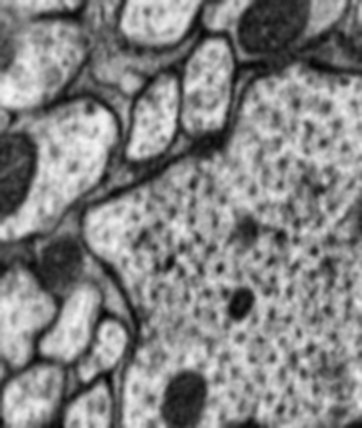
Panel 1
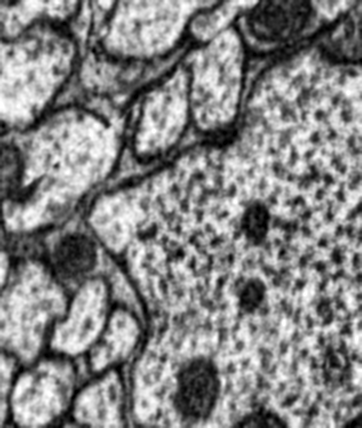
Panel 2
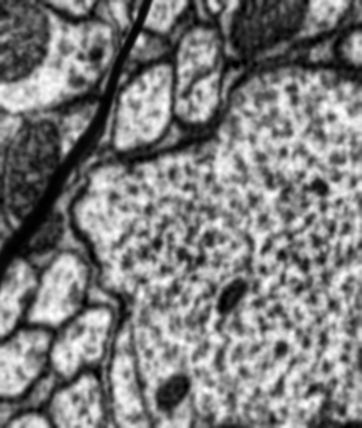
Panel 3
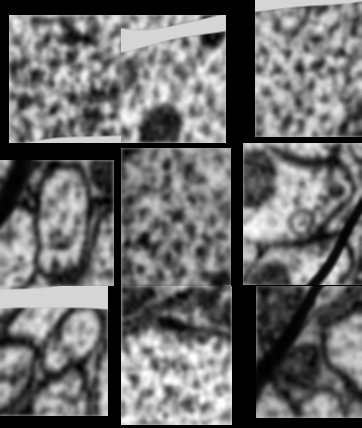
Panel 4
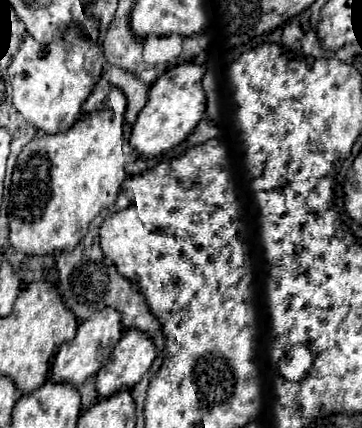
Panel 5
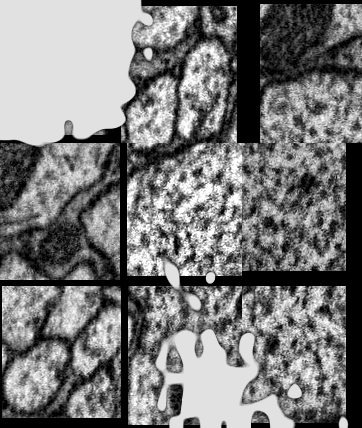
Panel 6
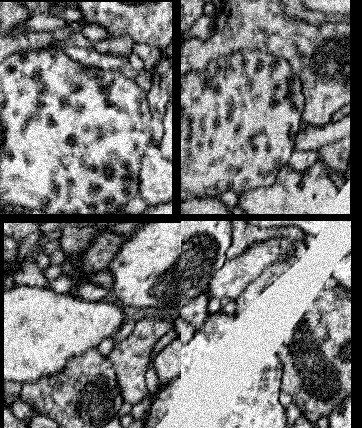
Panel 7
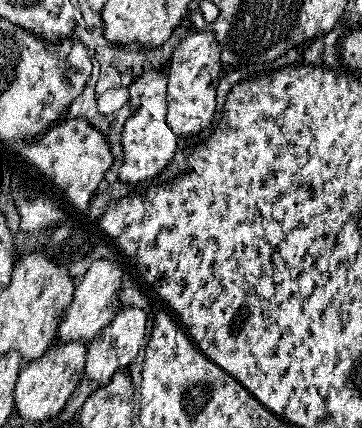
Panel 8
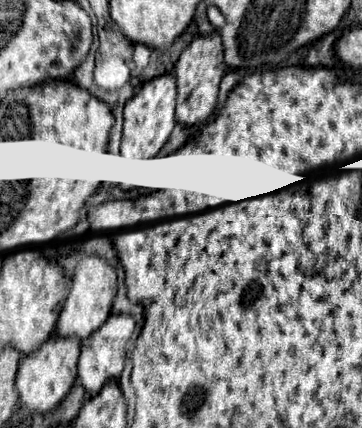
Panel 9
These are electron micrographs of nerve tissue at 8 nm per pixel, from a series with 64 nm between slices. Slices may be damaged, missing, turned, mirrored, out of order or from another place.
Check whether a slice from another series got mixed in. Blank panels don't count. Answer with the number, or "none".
7

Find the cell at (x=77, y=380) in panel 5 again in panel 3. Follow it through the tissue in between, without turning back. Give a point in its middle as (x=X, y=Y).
(x=62, y=294)

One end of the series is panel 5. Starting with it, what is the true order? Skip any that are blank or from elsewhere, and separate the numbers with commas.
5, 2, 1, 4, 6, 8, 3, 9

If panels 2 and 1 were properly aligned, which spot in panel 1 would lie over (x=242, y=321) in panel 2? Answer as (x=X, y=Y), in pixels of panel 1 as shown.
(x=232, y=330)

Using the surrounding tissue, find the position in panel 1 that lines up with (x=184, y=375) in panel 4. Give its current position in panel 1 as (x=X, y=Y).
(x=327, y=114)

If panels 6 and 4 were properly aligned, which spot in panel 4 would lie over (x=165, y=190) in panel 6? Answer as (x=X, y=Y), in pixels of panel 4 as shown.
(x=131, y=179)

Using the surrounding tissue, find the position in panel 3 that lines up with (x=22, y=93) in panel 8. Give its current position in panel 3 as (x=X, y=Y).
(x=49, y=69)

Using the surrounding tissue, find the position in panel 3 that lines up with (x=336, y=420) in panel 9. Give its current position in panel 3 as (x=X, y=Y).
(x=322, y=412)

